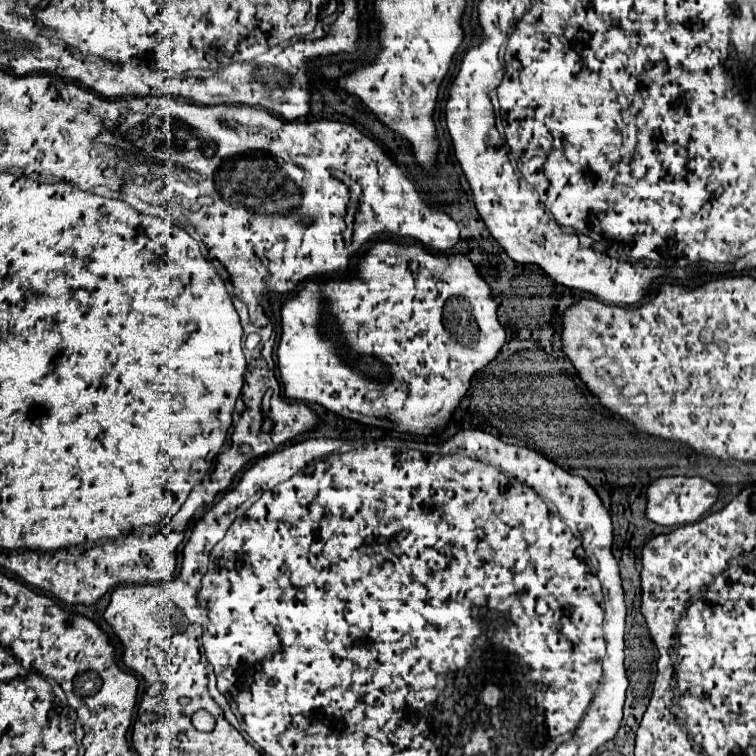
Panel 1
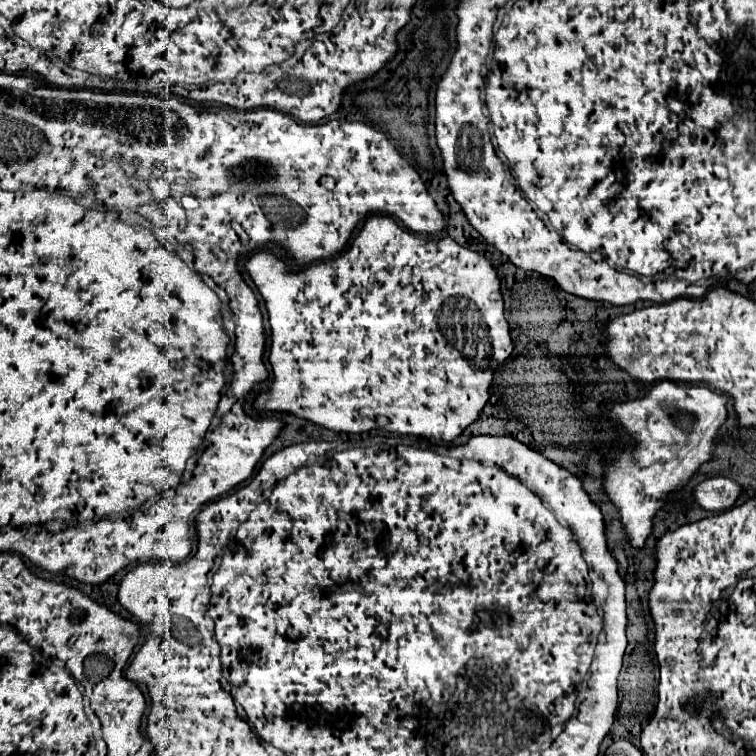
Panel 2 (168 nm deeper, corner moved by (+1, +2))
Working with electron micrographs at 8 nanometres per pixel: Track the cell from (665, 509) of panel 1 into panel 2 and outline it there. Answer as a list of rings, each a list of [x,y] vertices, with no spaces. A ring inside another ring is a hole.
[[[710,477],[698,483],[692,491],[694,505],[706,511],[724,511],[734,505],[740,495],[740,485],[726,477]]]

